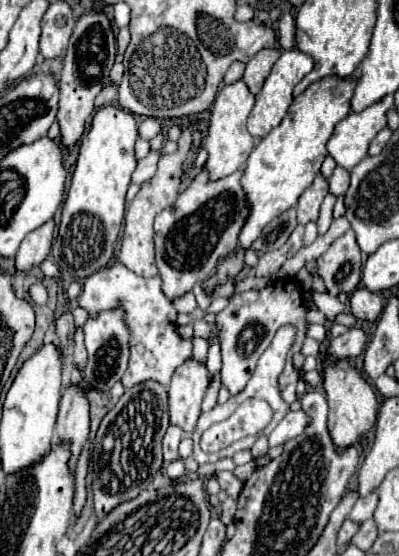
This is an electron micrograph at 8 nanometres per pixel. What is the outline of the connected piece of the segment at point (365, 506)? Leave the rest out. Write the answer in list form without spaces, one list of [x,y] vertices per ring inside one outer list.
[[[371,491],[367,497],[361,497],[361,499],[353,505],[349,519],[355,521],[355,523],[363,523],[363,521],[367,521],[367,519],[373,517],[375,507],[377,507],[377,491]]]

